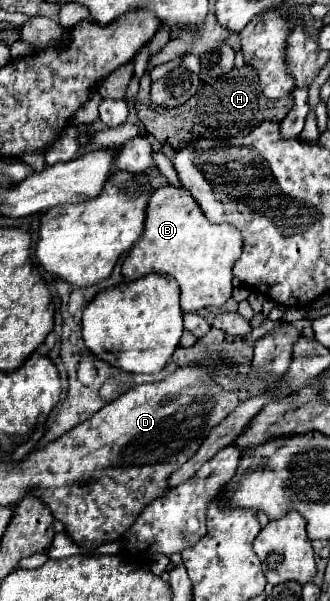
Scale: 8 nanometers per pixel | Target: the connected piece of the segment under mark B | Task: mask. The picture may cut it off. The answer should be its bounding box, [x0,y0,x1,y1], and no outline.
[122,185,242,311]

